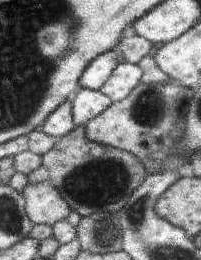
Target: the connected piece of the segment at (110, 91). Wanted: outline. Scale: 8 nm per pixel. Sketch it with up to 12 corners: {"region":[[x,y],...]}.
{"region":[[119,64],[100,92],[127,99],[142,80],[138,64]]}

